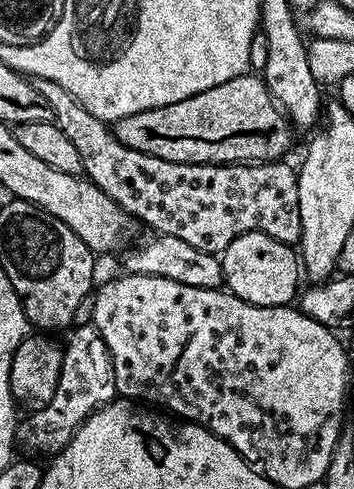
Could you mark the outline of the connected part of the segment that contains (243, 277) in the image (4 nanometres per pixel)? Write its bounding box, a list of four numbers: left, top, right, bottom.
[222,230,302,306]

